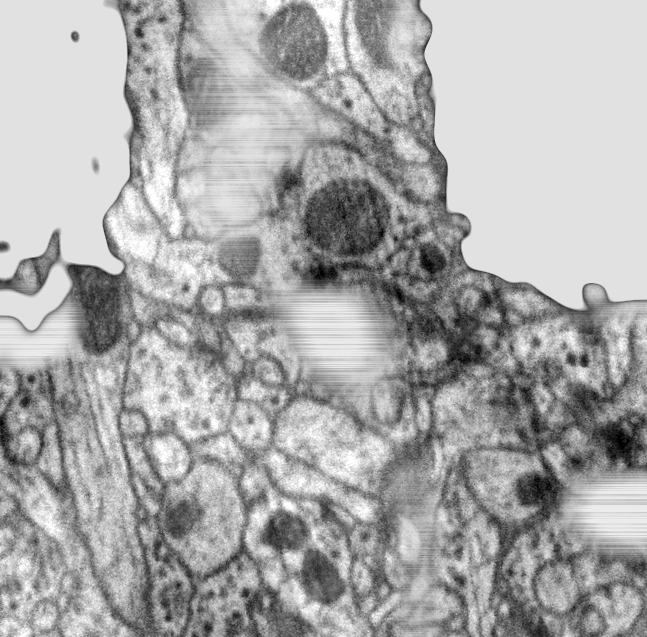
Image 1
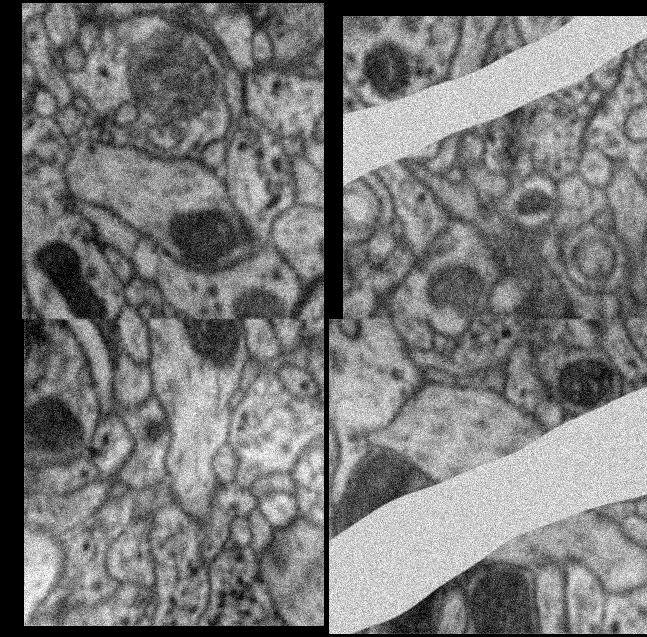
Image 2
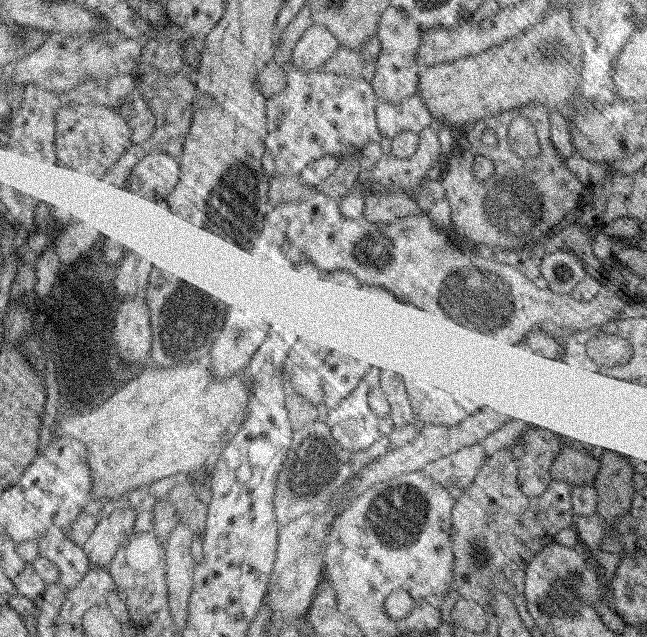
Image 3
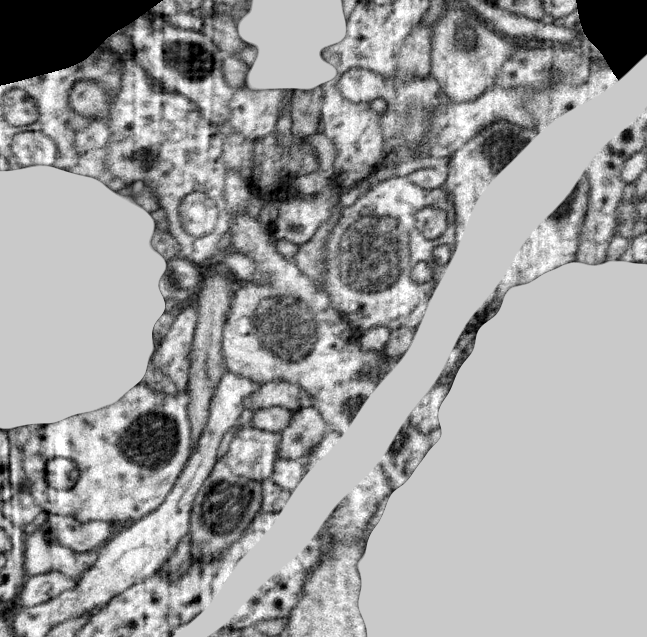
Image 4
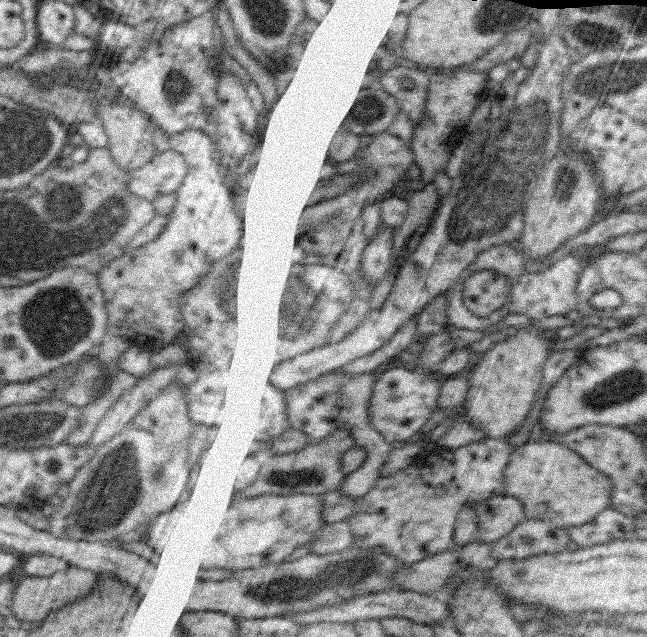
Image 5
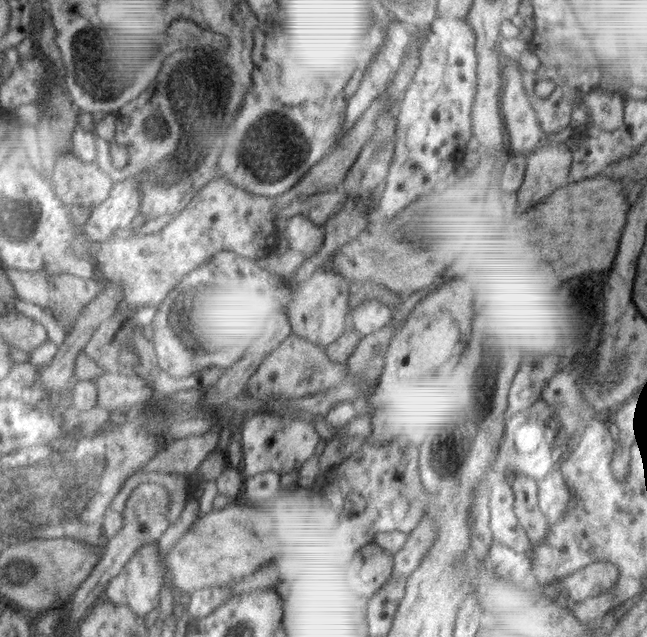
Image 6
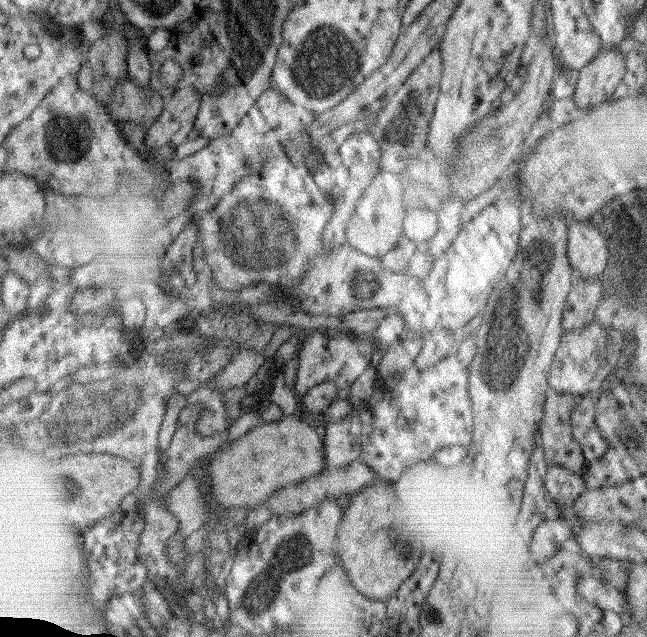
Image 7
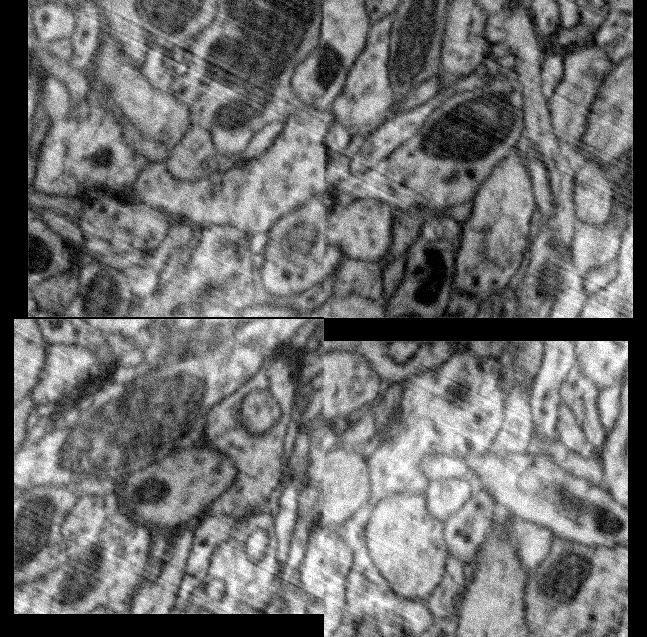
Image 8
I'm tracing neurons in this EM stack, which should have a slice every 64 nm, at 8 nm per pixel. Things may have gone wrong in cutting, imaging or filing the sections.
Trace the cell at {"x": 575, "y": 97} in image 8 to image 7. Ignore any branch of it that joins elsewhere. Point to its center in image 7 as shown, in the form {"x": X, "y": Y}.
{"x": 597, "y": 84}

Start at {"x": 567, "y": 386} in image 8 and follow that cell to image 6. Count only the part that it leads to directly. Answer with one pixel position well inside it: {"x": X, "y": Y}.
{"x": 526, "y": 491}

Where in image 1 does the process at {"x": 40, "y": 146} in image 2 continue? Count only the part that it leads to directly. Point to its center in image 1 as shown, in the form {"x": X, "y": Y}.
{"x": 271, "y": 399}

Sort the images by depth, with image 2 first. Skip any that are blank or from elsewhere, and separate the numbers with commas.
2, 4, 3, 1, 7, 6, 5, 8

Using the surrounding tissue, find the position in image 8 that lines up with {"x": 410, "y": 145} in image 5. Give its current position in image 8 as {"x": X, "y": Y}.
{"x": 116, "y": 326}

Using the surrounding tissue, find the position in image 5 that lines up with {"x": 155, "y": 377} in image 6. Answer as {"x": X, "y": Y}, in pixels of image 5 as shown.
{"x": 362, "y": 273}

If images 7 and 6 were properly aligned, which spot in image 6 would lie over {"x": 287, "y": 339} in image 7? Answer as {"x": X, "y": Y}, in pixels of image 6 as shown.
{"x": 235, "y": 425}

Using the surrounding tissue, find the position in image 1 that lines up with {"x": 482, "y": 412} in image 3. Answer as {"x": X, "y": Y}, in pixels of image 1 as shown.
{"x": 375, "y": 161}

